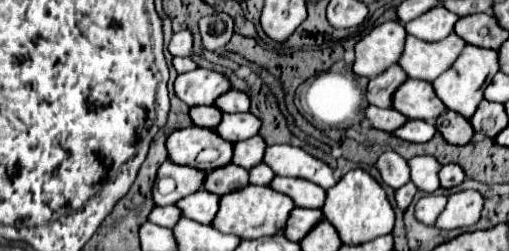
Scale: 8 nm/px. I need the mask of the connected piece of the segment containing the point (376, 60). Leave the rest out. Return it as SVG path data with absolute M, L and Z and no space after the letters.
M385 22L373 28L365 38L355 44L353 72L357 76L379 76L387 66L399 60L405 42L405 28L399 22Z

